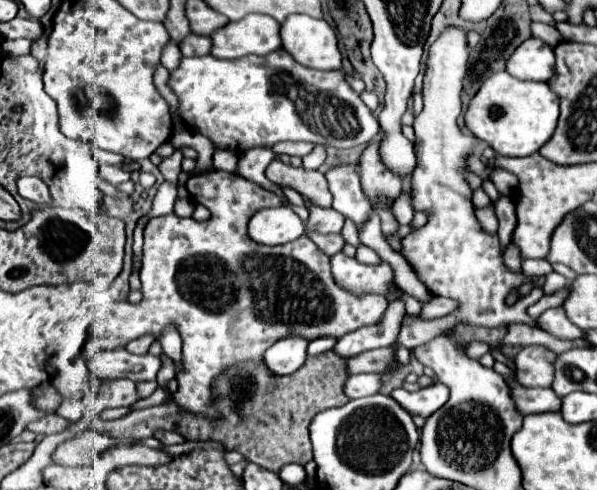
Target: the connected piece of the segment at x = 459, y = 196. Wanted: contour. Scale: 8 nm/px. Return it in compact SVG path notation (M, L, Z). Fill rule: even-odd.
M451 25L447 27L431 45L429 55L427 55L427 69L425 69L425 79L423 79L423 111L419 115L415 115L413 121L413 129L415 129L415 155L417 155L417 167L413 171L413 179L411 179L411 205L415 211L425 211L427 213L427 223L419 229L415 229L413 233L405 235L401 239L403 245L403 257L409 261L409 265L413 267L415 275L419 277L419 281L429 287L429 291L433 295L439 297L449 297L453 301L457 301L457 309L449 315L445 315L443 319L431 319L431 327L409 327L409 321L401 323L401 333L395 341L405 345L407 349L415 349L417 345L425 345L429 341L433 341L439 335L445 335L447 331L451 331L453 327L457 327L459 323L467 323L467 325L475 325L475 327L499 327L499 325L509 325L509 323L525 323L525 307L509 307L507 305L507 295L521 287L523 283L531 283L535 285L539 277L527 277L525 273L515 273L511 269L505 267L503 263L503 251L501 251L501 243L499 243L499 235L491 235L485 233L475 217L475 207L473 207L473 189L465 177L465 173L469 171L467 165L467 157L475 153L475 145L477 139L473 135L465 135L461 133L459 125L457 125L457 117L461 113L461 89L463 89L463 77L467 73L467 61L469 61L469 45L467 45L467 33L457 27Z

